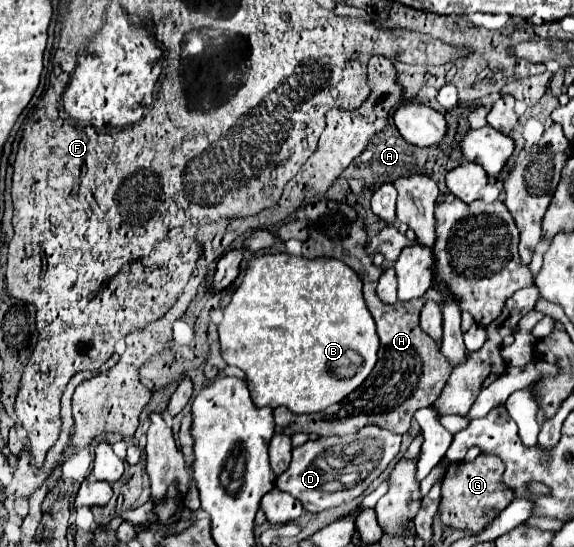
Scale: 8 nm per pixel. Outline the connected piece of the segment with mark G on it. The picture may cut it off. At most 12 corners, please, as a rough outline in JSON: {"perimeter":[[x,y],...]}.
{"perimeter":[[496,455],[450,463],[440,519],[482,531],[514,499]]}

